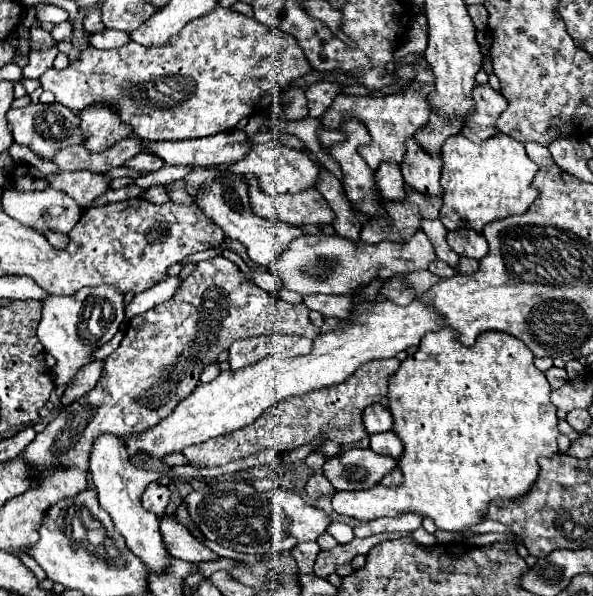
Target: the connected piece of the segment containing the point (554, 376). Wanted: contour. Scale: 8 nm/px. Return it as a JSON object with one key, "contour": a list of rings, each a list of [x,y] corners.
{"contour":[[[558,367],[548,369],[548,371],[546,371],[546,377],[548,377],[548,381],[550,381],[550,385],[552,385],[554,389],[556,389],[556,387],[562,387],[562,385],[566,383],[566,379],[568,379],[566,369],[558,369]]]}

